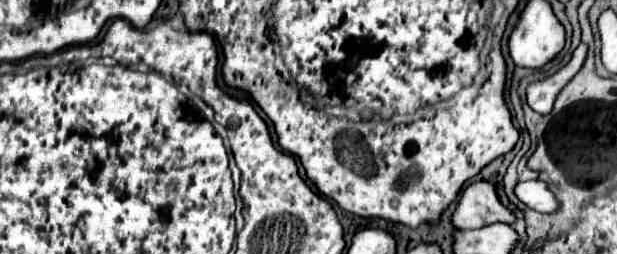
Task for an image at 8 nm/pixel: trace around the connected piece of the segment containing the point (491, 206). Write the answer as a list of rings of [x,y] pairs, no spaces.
[[[480,180],[464,190],[464,196],[460,198],[452,220],[456,228],[474,230],[494,222],[514,224],[516,216],[498,200],[496,188],[490,182]]]

